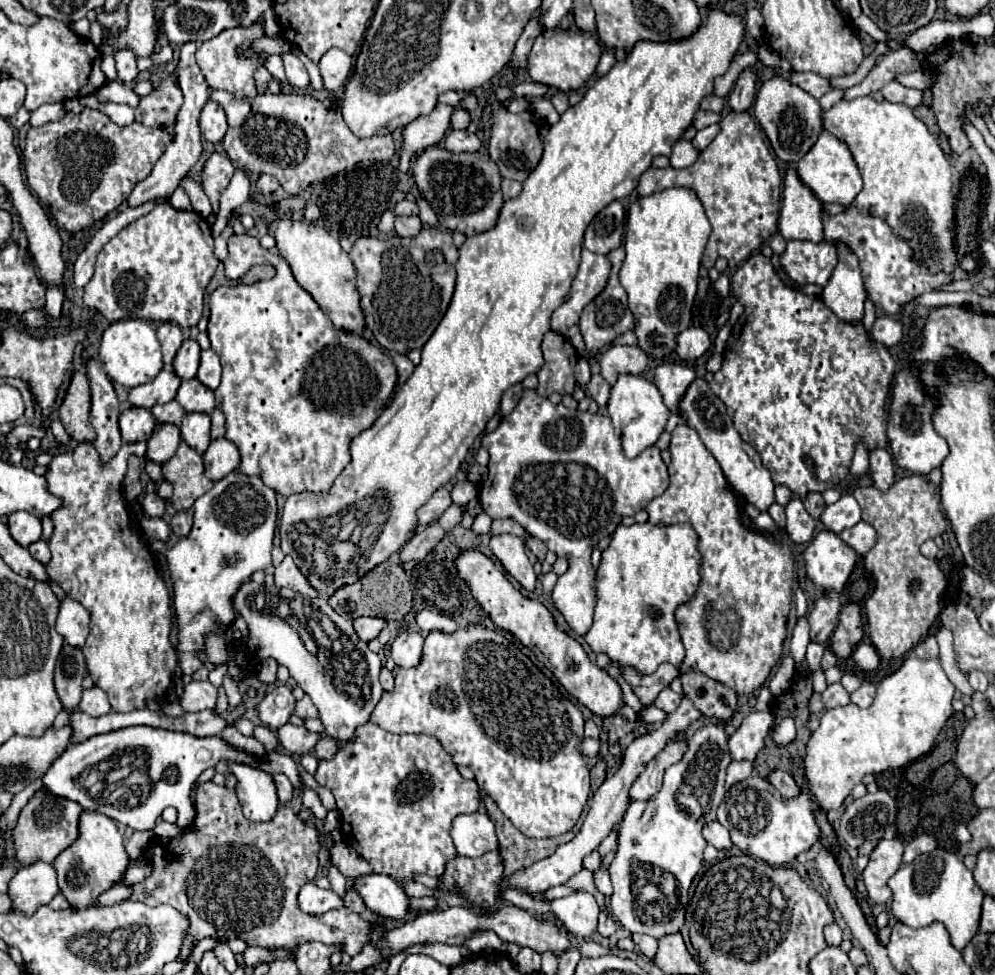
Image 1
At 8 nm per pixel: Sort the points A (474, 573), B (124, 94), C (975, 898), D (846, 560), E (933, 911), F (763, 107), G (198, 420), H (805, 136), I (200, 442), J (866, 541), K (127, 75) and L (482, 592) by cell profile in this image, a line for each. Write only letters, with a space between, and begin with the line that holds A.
A L
B
C E
D
F H
G I
J
K

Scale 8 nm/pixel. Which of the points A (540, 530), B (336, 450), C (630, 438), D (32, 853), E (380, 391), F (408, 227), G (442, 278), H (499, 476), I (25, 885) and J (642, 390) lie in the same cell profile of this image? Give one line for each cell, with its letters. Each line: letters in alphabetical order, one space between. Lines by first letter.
A H
B E
C J
D
F
G
I

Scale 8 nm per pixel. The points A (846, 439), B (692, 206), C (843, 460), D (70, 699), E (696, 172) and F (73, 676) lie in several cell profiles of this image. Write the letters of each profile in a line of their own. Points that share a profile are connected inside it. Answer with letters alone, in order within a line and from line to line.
A C
B
D F
E

